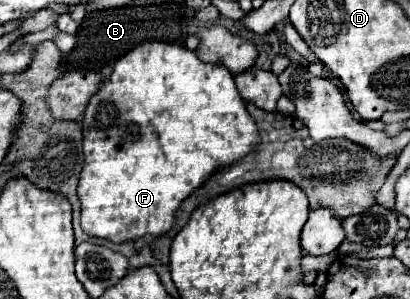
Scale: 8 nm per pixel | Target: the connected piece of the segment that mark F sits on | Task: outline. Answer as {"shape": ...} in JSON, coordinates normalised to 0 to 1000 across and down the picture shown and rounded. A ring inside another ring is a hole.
{"shape":[[[351,140],[351,147],[332,154],[327,167],[317,167],[307,187],[298,187],[278,214],[273,254],[254,274],[244,308],[229,314],[229,328],[220,328],[220,341],[210,355],[205,408],[200,408],[200,455],[205,455],[205,528],[210,528],[200,582],[195,582],[195,615],[190,615],[190,656],[200,676],[200,769],[220,789],[259,796],[278,816],[298,816],[298,809],[346,796],[356,783],[371,783],[371,789],[405,783],[429,749],[429,709],[434,709],[439,682],[463,649],[473,649],[527,569],[580,542],[585,528],[595,528],[600,515],[610,515],[620,502],[620,488],[629,475],[629,428],[600,368],[600,341],[580,314],[571,254],[546,221],[488,207],[478,174],[468,174],[449,154],[434,154],[434,147]]]}

